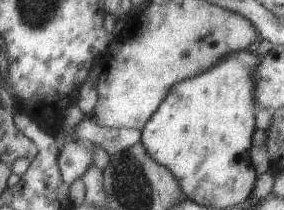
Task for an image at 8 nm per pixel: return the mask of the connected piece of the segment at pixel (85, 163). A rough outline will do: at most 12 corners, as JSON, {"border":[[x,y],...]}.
{"border":[[69,139],[59,150],[62,180],[71,185],[94,164],[91,144]]}

